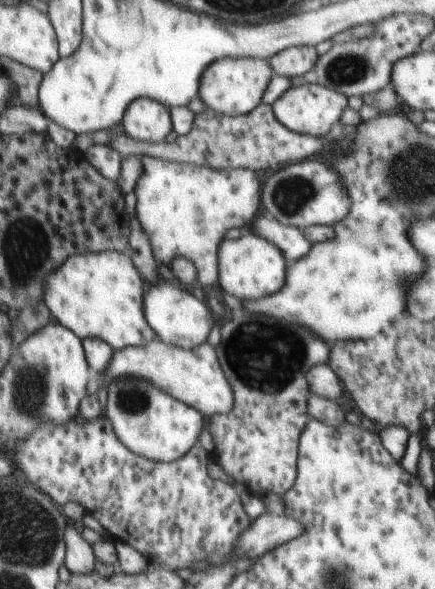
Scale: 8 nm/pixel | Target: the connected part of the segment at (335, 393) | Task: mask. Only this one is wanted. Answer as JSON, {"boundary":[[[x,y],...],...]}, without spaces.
{"boundary":[[[317,361],[313,363],[305,373],[308,389],[314,395],[331,399],[332,401],[341,401],[341,384],[335,372],[327,366],[327,362]]]}

